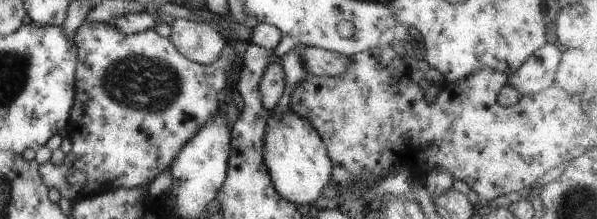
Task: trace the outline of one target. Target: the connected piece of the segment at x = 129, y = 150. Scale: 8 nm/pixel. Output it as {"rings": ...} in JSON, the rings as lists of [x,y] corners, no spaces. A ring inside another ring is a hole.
{"rings":[[[87,23],[80,27],[80,30],[73,38],[74,44],[77,46],[77,67],[75,93],[76,98],[72,112],[69,114],[68,123],[68,139],[72,141],[73,148],[66,156],[65,161],[60,167],[55,167],[51,162],[47,162],[40,166],[40,176],[44,184],[50,189],[57,188],[63,197],[75,203],[81,201],[85,196],[94,196],[95,193],[105,191],[113,191],[117,188],[133,189],[136,187],[147,187],[158,175],[164,171],[168,171],[175,158],[180,154],[184,145],[198,134],[198,131],[210,120],[213,119],[220,110],[221,100],[216,98],[217,94],[225,89],[232,80],[236,72],[236,65],[242,60],[242,56],[232,47],[229,42],[225,44],[224,50],[221,50],[219,57],[212,64],[203,65],[188,60],[182,56],[177,48],[169,39],[159,36],[154,29],[150,29],[135,35],[121,35],[115,28],[105,23]]]}

